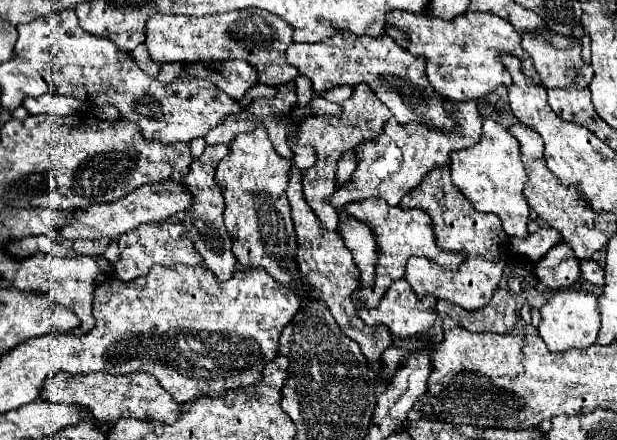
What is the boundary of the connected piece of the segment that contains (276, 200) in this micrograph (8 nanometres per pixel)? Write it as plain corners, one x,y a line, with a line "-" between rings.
260,123
252,133
240,133
230,141
230,153
216,167
216,183
226,199
224,221
228,235
234,241
234,255
244,267
266,269
280,285
292,287
292,291
308,289
310,285
300,279
296,267
296,233
290,219
290,203
286,199
286,187
290,179
292,163
276,155
266,127

